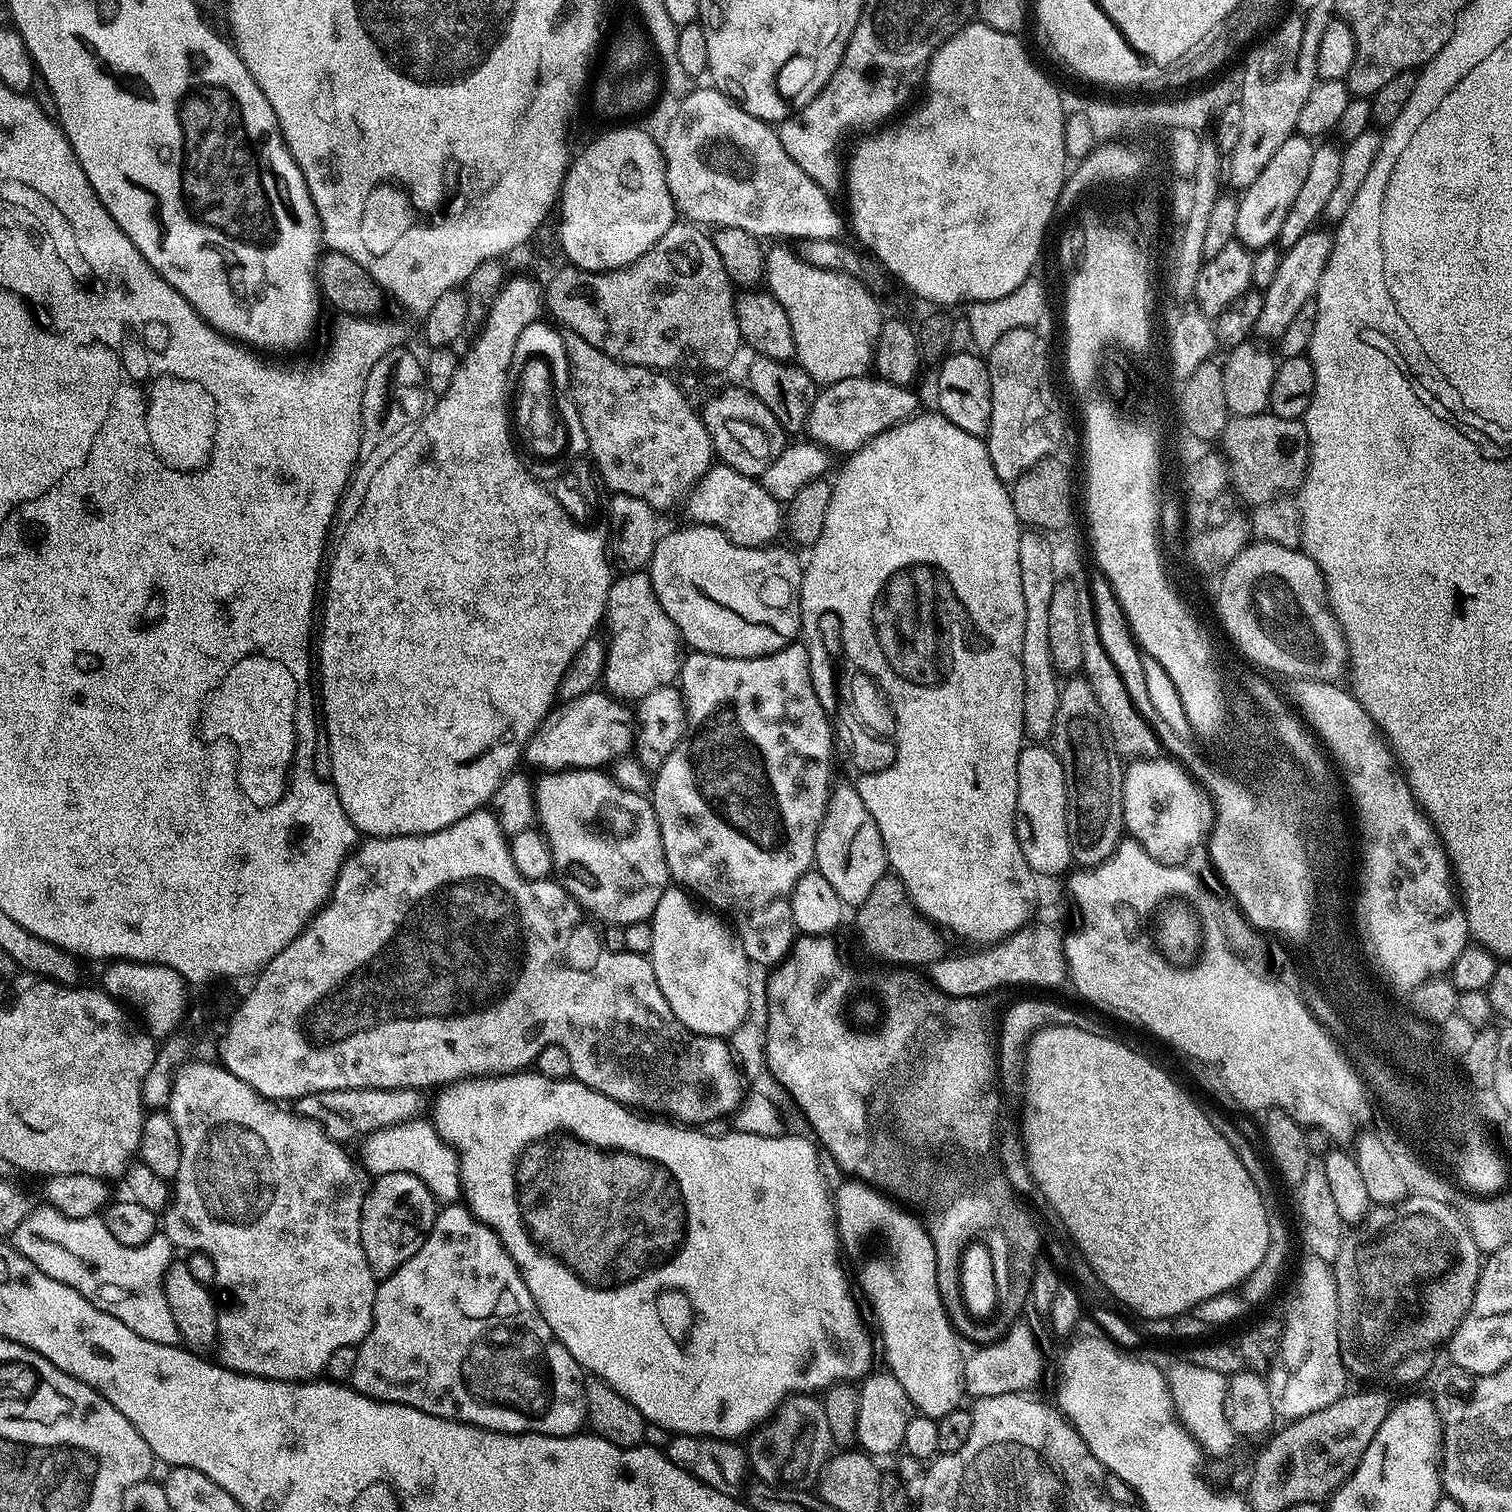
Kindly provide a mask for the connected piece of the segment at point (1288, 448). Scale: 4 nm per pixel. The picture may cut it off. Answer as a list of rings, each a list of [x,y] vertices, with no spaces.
[[[1271,411],[1259,412],[1253,416],[1238,416],[1229,419],[1228,425],[1224,428],[1224,435],[1222,437],[1222,443],[1224,443],[1224,448],[1222,447],[1222,455],[1227,463],[1228,470],[1230,473],[1230,484],[1234,489],[1234,492],[1241,501],[1244,500],[1248,503],[1248,506],[1255,506],[1258,504],[1265,504],[1271,500],[1277,499],[1281,494],[1292,494],[1299,489],[1300,485],[1304,482],[1304,474],[1308,471],[1308,435],[1304,429],[1303,423],[1300,420],[1287,420],[1286,418],[1278,418],[1272,415]]]

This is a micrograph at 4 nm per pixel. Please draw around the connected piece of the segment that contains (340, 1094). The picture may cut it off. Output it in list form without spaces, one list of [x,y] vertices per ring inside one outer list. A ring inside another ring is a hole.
[[[335,1088],[331,1092],[309,1092],[295,1101],[294,1110],[297,1115],[302,1115],[315,1121],[332,1140],[348,1142],[348,1139],[354,1137],[356,1134],[358,1136],[364,1136],[380,1128],[413,1119],[419,1113],[417,1110],[420,1106],[420,1096],[421,1093],[417,1089],[409,1088]],[[336,1098],[340,1098],[340,1104],[338,1106],[327,1102],[327,1100]]]

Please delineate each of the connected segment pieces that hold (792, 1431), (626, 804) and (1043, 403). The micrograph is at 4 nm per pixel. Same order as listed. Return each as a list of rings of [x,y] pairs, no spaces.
[[[793,1394],[776,1409],[774,1415],[767,1421],[766,1426],[751,1433],[746,1444],[746,1455],[751,1471],[768,1472],[773,1476],[773,1481],[783,1482],[785,1485],[808,1486],[812,1480],[819,1481],[824,1465],[828,1463],[834,1452],[830,1426],[826,1422],[826,1410],[823,1403],[812,1394]]]
[[[569,769],[562,773],[546,772],[535,783],[533,797],[536,818],[542,824],[540,828],[552,854],[553,871],[558,876],[568,876],[576,864],[588,864],[588,868],[592,868],[592,860],[600,864],[600,860],[608,860],[608,856],[612,856],[612,852],[608,852],[612,844],[620,844],[620,848],[624,848],[624,840],[632,840],[632,824],[640,820],[640,808],[636,808],[636,800],[645,800],[645,795],[622,787],[613,777],[604,774],[598,772],[592,775],[581,769]]]
[[[1035,328],[1010,329],[986,352],[992,391],[992,417],[986,443],[994,470],[998,478],[1005,482],[1017,480],[1037,461],[1051,457],[1064,436],[1064,416],[1060,413],[1060,404],[1056,401],[1056,392],[1052,389],[1051,378],[1048,377],[1048,352],[1036,335],[1038,332]]]

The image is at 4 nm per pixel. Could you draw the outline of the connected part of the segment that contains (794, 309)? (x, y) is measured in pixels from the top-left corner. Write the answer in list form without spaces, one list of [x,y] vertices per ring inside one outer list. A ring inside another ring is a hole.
[[[790,247],[771,248],[766,252],[766,286],[767,291],[781,304],[790,320],[793,330],[795,363],[806,369],[812,379],[821,385],[837,384],[846,378],[863,376],[873,367],[876,358],[876,344],[885,321],[880,316],[881,301],[877,299],[865,281],[856,279],[842,271],[819,269],[801,260]]]

